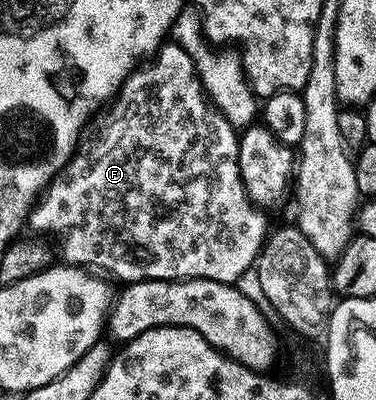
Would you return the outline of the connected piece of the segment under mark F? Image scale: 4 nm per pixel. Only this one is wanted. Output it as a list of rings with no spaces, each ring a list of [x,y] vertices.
[[[161,45],[152,61],[144,64],[149,64],[149,66],[141,65],[129,74],[128,79],[120,85],[119,90],[111,99],[110,105],[103,111],[105,114],[100,126],[94,127],[92,135],[89,138],[87,135],[77,145],[68,162],[44,187],[38,201],[28,211],[27,229],[29,231],[32,229],[36,234],[49,234],[50,237],[56,238],[56,246],[60,249],[61,256],[64,257],[61,259],[67,265],[91,268],[104,276],[113,274],[114,277],[121,278],[121,283],[124,284],[130,282],[186,282],[191,278],[229,284],[239,283],[243,273],[252,268],[259,259],[260,248],[270,233],[270,225],[268,226],[267,220],[264,219],[265,211],[252,201],[252,197],[242,184],[242,176],[238,168],[240,140],[237,127],[231,126],[223,114],[212,105],[208,95],[204,93],[204,85],[200,83],[200,75],[196,72],[192,57],[181,46]]]

